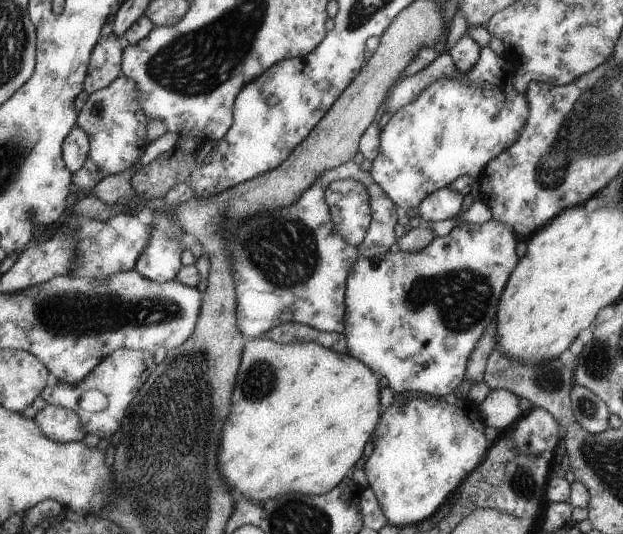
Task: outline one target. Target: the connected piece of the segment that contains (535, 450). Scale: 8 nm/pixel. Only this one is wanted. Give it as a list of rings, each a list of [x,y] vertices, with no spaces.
[[[533,407],[512,427],[511,436],[523,452],[549,456],[560,441],[558,422],[546,408]]]

